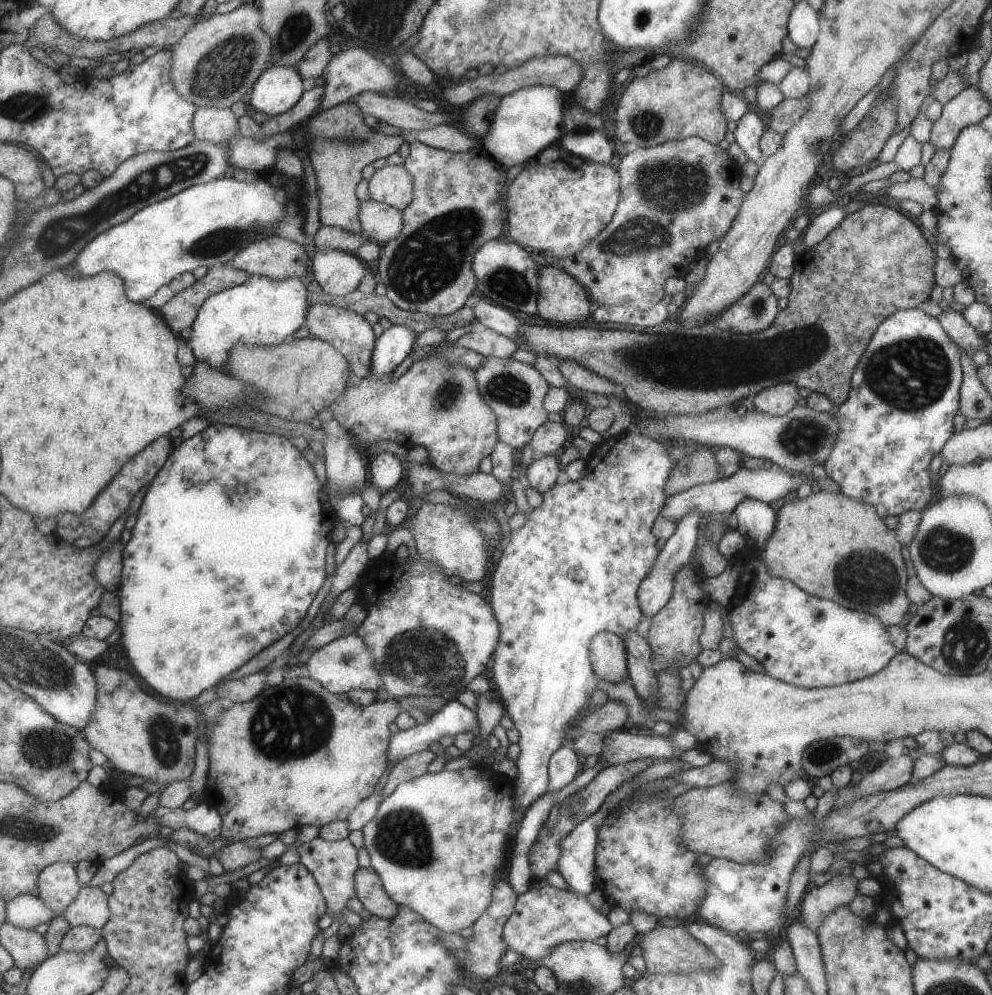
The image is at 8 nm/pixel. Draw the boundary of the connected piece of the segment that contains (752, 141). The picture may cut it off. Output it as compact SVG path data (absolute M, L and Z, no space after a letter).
M751 107L746 114L737 120L735 134L735 142L738 143L746 156L752 162L761 164L765 160L765 156L760 150L760 138L764 134L764 122L761 119L761 112L755 107Z

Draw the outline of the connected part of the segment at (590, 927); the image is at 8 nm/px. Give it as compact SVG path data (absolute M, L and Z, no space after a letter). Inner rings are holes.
M532 879L528 892L518 897L514 912L503 929L503 940L508 949L536 965L536 961L547 958L560 944L596 942L606 939L610 930L613 930L612 924L587 902L586 896L553 888L546 879Z

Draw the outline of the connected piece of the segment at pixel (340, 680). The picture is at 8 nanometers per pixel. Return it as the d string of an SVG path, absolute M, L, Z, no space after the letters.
M358 633L344 635L327 642L316 649L316 654L306 662L308 674L312 680L318 680L330 693L347 693L352 689L369 690L372 692L382 691L384 680L382 674L376 668L376 660L372 652L368 650L364 638Z

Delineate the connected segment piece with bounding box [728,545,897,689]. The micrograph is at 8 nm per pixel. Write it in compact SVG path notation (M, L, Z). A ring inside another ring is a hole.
M745 545L728 562L739 563L742 568L736 594L728 606L734 641L746 654L758 660L771 677L800 688L834 687L875 675L895 658L896 646L890 640L888 626L879 617L847 609L836 601L804 592L791 580L773 577L752 546Z

